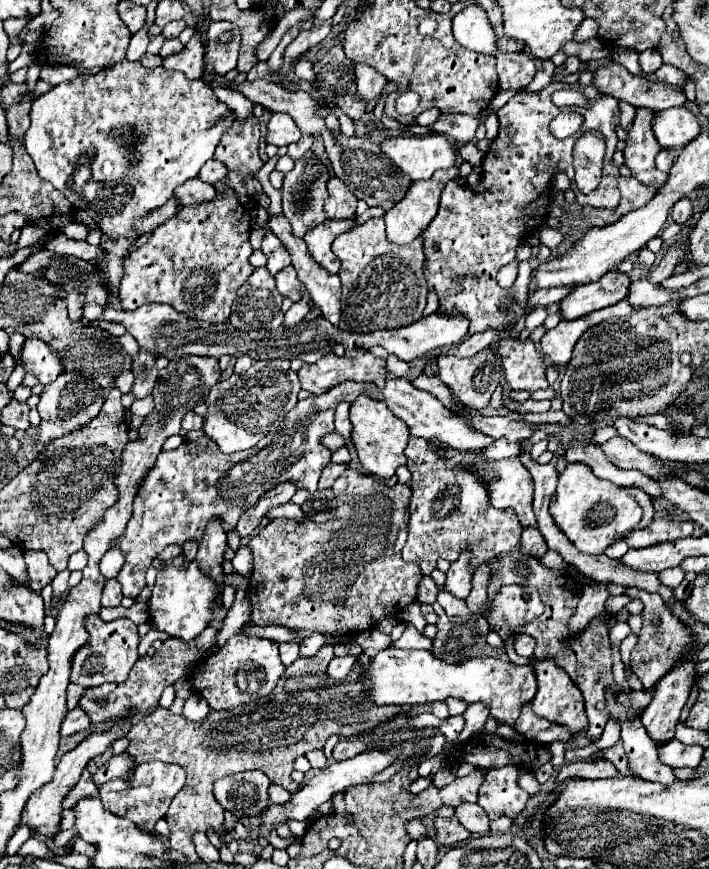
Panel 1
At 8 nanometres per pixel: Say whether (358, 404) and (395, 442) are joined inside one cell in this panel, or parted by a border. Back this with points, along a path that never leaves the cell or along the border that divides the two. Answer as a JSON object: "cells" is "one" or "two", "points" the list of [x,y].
{"cells":"one","points":[[386,437]]}

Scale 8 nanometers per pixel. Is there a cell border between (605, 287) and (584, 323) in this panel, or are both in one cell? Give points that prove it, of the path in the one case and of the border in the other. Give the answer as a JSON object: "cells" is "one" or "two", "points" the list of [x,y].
{"cells":"two","points":[[563,319],[569,321],[579,320],[579,317],[584,317],[599,309],[619,304],[627,298]]}

